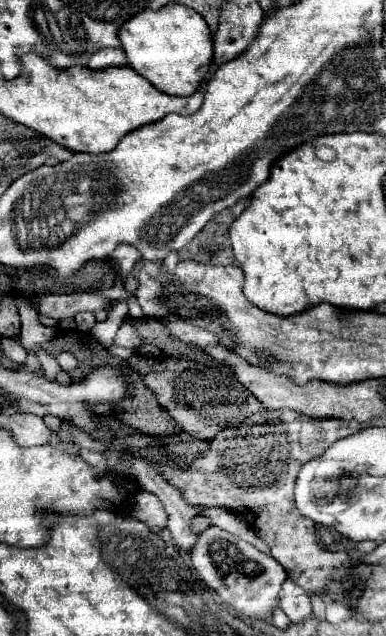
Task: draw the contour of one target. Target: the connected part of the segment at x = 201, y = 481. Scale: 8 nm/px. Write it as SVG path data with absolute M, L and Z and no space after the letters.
M278 409L278 411L264 411L260 423L256 425L240 425L232 429L220 431L210 441L210 451L198 457L192 467L182 469L178 465L160 465L164 477L170 481L170 485L176 485L188 503L192 505L204 505L204 507L224 507L232 513L238 513L246 519L250 529L260 537L268 547L270 555L282 563L288 577L300 585L306 593L320 593L326 589L328 581L338 581L344 577L344 573L350 567L350 555L346 553L322 553L322 549L316 543L314 531L316 523L302 517L294 503L294 481L304 463L308 463L314 457L320 457L334 441L348 437L356 431L360 431L364 425L358 421L342 421L342 419L312 419L300 413L294 413L290 409Z

